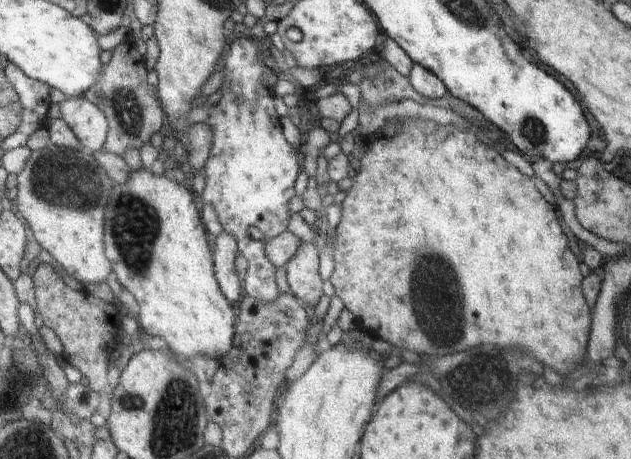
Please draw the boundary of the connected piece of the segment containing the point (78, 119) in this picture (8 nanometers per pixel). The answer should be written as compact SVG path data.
M83 96L66 98L60 104L64 123L74 132L86 151L99 151L108 139L109 120L105 112Z

